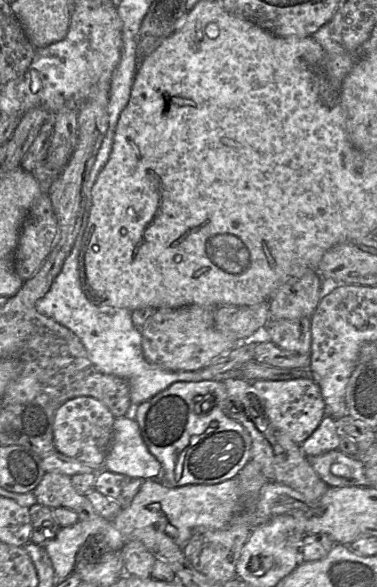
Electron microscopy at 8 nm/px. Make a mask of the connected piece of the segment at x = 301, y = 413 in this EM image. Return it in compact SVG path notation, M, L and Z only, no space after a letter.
M261 379L252 381L251 386L261 400L270 423L297 444L301 444L313 433L326 414L320 387L312 379Z

